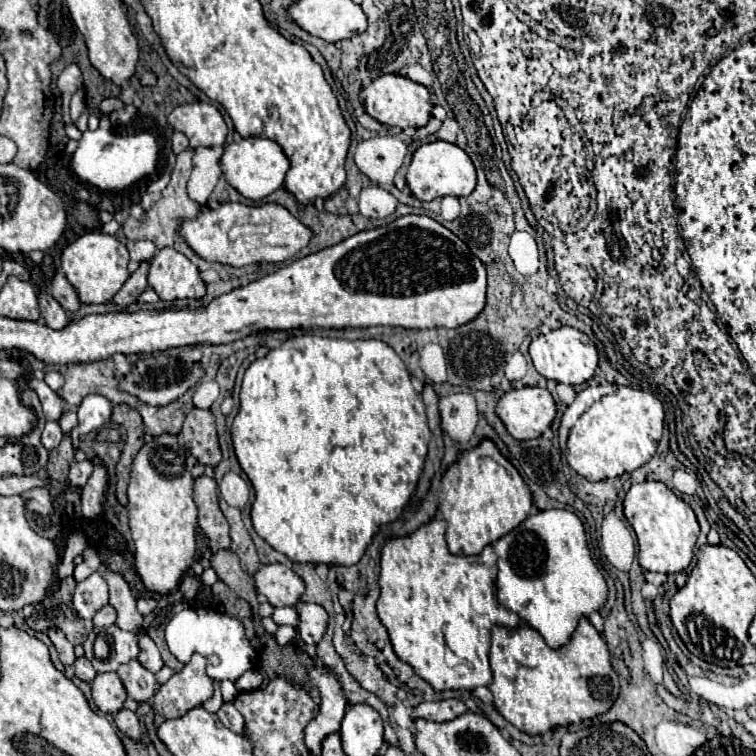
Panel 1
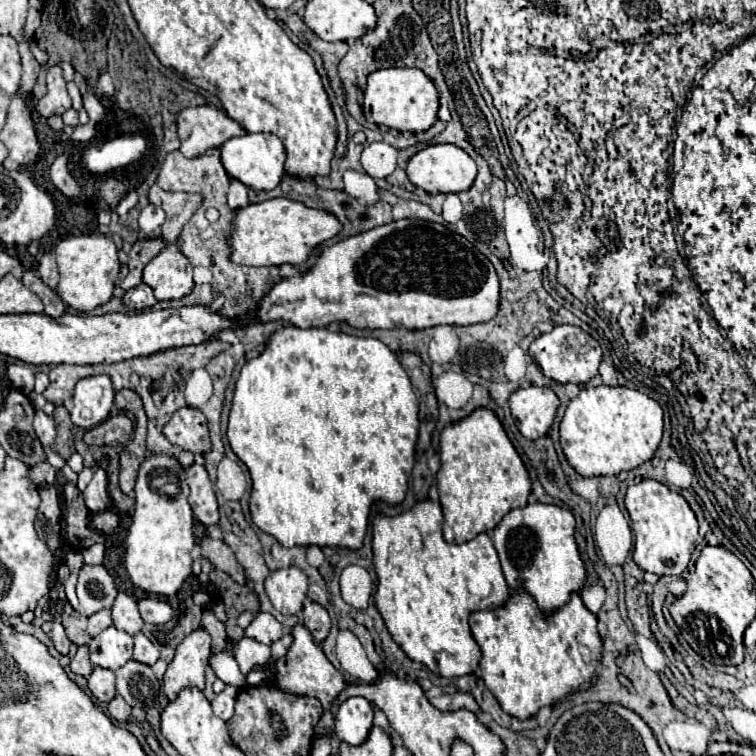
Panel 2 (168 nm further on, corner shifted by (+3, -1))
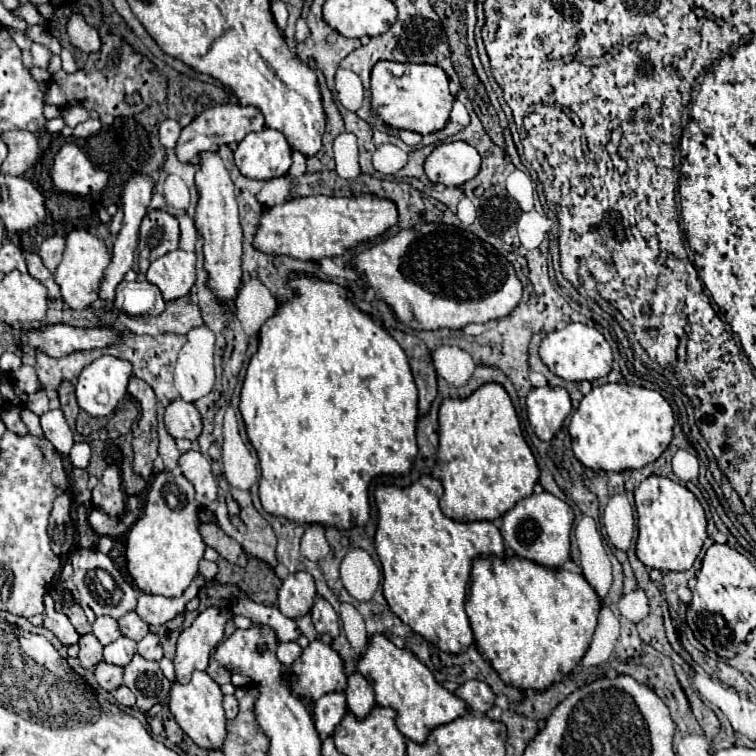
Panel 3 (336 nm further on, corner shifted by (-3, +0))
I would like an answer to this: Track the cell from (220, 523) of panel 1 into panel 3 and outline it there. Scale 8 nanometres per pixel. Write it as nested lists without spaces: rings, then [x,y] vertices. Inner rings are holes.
[[[199,451],[183,453],[179,459],[179,467],[183,475],[193,483],[197,495],[197,503],[203,507],[209,507],[213,501],[217,501],[217,479],[211,471],[209,459],[205,459]]]

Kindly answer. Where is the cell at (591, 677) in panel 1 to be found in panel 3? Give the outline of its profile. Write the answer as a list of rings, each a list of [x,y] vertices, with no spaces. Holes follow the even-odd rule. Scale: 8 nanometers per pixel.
[[[481,557],[473,561],[471,591],[465,603],[465,611],[471,621],[475,645],[481,657],[487,659],[499,673],[501,681],[519,691],[543,691],[553,683],[561,683],[563,677],[579,665],[591,645],[599,609],[601,603],[597,599],[597,593],[579,573],[571,573],[567,569],[551,571],[519,557],[507,557],[503,561]]]

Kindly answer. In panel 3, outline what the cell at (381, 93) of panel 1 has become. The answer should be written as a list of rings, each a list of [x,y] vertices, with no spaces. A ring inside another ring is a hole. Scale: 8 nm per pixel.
[[[379,61],[371,71],[371,107],[389,127],[409,129],[421,135],[435,133],[447,125],[451,105],[449,77],[437,65]]]

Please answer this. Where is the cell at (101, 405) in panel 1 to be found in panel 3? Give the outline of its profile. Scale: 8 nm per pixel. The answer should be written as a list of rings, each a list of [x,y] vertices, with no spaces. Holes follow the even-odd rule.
[[[103,355],[83,369],[77,379],[79,407],[91,417],[109,417],[127,391],[131,365],[127,361]]]

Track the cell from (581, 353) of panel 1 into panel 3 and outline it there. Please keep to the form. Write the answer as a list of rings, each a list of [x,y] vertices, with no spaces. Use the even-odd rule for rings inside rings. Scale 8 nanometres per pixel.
[[[569,323],[563,329],[557,329],[549,333],[539,347],[539,357],[541,361],[549,367],[551,373],[565,381],[595,381],[601,377],[607,377],[611,371],[611,345],[605,341],[605,337],[589,325],[583,323]]]

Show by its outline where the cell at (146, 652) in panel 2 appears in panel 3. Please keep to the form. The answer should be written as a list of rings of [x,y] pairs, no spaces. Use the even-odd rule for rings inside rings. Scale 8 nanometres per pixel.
[[[147,633],[139,643],[137,643],[137,653],[145,659],[151,661],[161,661],[163,659],[163,649],[159,645],[159,639],[153,633]]]

